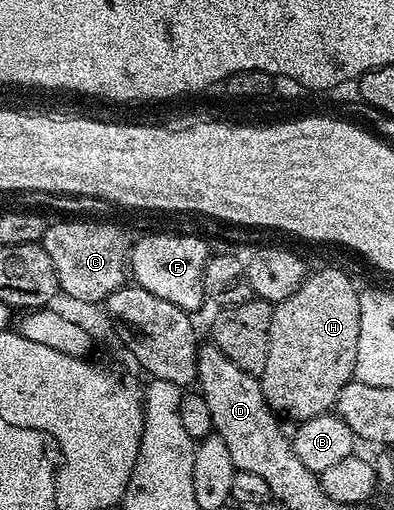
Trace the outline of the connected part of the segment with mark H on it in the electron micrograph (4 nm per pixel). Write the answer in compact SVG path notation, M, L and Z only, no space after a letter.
M317 270L291 296L273 306L269 321L267 360L259 381L263 396L273 413L282 419L304 420L328 414L336 407L339 392L354 381L355 360L359 352L359 290L341 270Z

